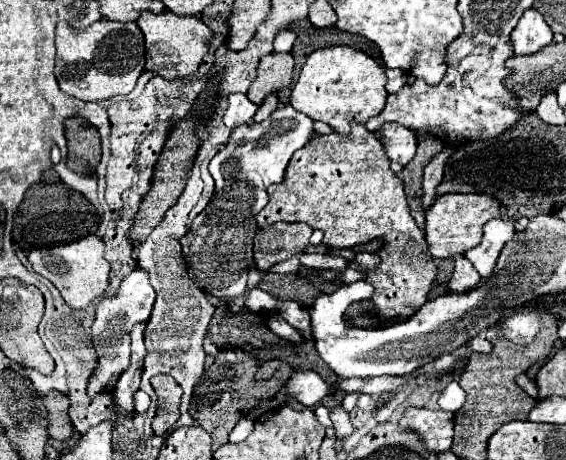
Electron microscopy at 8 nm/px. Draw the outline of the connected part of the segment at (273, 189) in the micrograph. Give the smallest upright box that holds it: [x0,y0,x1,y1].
[257,125,439,319]

